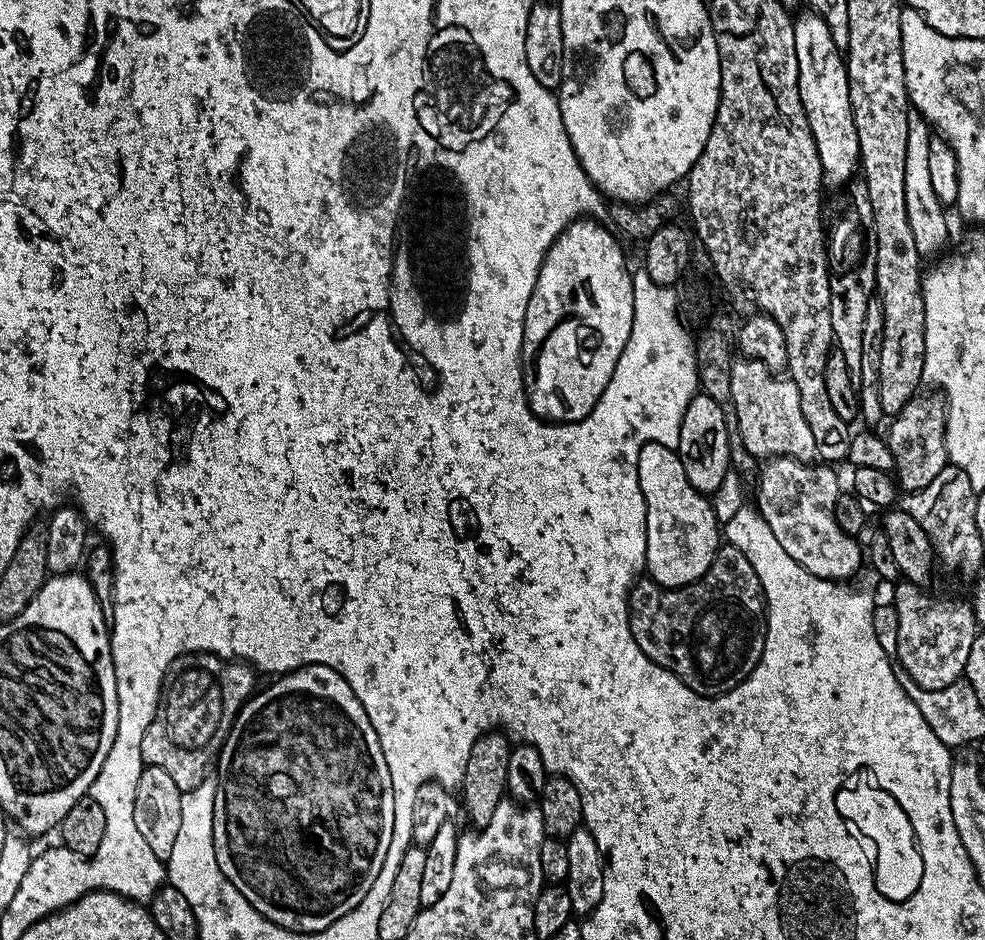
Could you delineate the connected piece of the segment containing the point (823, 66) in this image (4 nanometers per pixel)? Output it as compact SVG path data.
M804 10L799 15L792 21L794 54L798 54L798 90L810 126L810 134L814 138L814 146L822 162L824 183L832 189L839 184L847 185L857 175L860 162L858 130L854 126L850 102L848 65L842 50L831 37L829 26L819 14Z

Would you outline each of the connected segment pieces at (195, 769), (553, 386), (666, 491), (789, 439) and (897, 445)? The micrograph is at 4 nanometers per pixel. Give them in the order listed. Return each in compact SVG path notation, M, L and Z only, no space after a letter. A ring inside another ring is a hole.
M211 654L179 656L164 675L152 721L142 734L140 753L144 764L166 770L182 794L198 787L209 775L232 721L253 693L255 675L249 665L235 658L227 660Z
M581 218L571 224L571 226L566 230L562 230L562 234L552 243L550 250L544 255L544 261L538 270L538 282L534 286L534 294L530 294L530 302L526 306L526 322L524 323L524 351L522 353L522 363L524 366L524 388L528 391L528 404L532 407L532 413L534 413L535 416L539 416L545 421L553 424L570 425L574 422L578 422L582 418L586 418L590 413L592 413L594 406L600 403L602 394L608 388L610 374L614 374L614 366L618 366L618 358L622 358L622 350L626 350L626 342L630 338L630 330L632 329L632 323L634 322L634 286L632 285L633 269L631 267L628 268L628 260L624 257L624 248L619 244L621 241L618 239L617 233L613 231L611 227L605 226L605 228L603 228L604 226L605 225L599 220Z
M661 444L642 446L638 454L638 478L640 499L646 502L646 554L643 557L647 575L662 588L684 588L693 584L706 574L710 562L714 562L717 548L722 544L722 524L719 519L716 521L716 512L708 501L711 499L690 486L679 451Z
M747 358L733 359L730 370L730 398L734 402L734 410L738 414L738 430L742 434L744 449L757 458L775 458L785 456L812 462L817 459L814 434L802 415L802 398L798 394L798 386L787 375L777 374L758 360Z
M917 394L899 414L891 417L889 424L892 425L889 426L888 432L886 431L886 439L892 455L897 461L902 462L902 468L904 464L902 488L903 491L905 488L905 493L908 494L930 486L930 482L934 482L934 478L938 478L938 474L942 474L942 470L950 464L944 437L948 413L944 397L939 394L924 395Z

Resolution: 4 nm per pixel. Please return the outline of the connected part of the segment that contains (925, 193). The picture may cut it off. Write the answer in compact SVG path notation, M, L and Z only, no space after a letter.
M909 111L906 138L906 218L910 218L914 246L918 246L921 258L939 257L948 240L948 220L944 217L946 210L934 194L934 185L930 182L930 142L933 139L928 121L919 112Z

